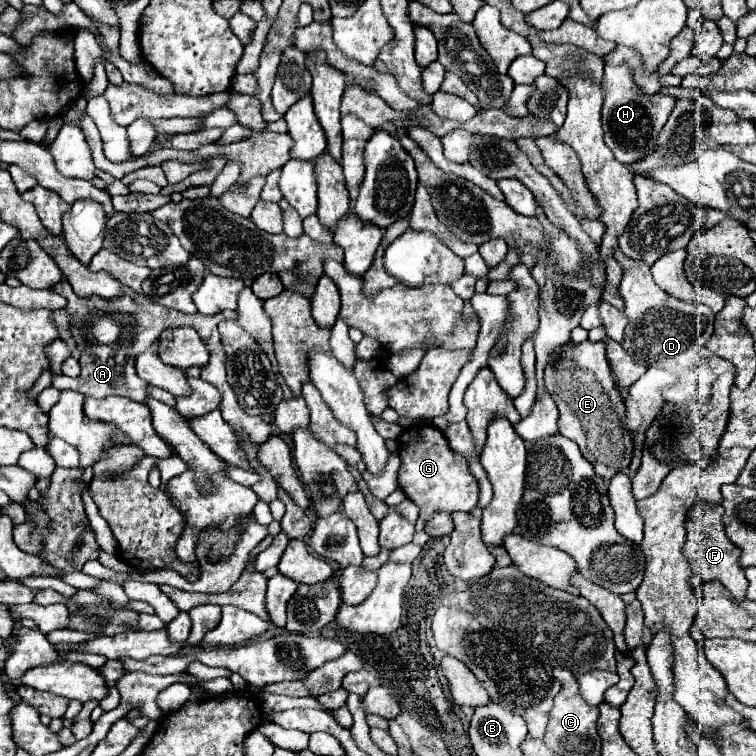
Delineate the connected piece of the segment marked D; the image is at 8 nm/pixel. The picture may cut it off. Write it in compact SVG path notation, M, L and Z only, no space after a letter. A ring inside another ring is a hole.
M620 249L616 251L616 261L624 271L620 295L626 303L624 313L628 315L628 327L624 331L622 347L628 351L628 355L632 355L632 359L636 359L636 363L644 367L664 367L678 375L678 383L664 395L666 401L688 403L694 397L706 401L710 397L712 381L726 371L736 371L726 359L708 355L706 341L712 337L714 331L714 313L706 305L694 305L670 297L654 283L650 265L628 259Z

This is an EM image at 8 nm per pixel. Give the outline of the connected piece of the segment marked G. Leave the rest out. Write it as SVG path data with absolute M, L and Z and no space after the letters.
M434 425L404 429L398 437L398 455L402 461L398 471L400 489L420 507L420 517L426 521L424 531L430 537L450 535L454 529L450 515L454 511L472 511L478 503L478 483L470 473L468 459L456 455L456 451L448 447L444 433Z

